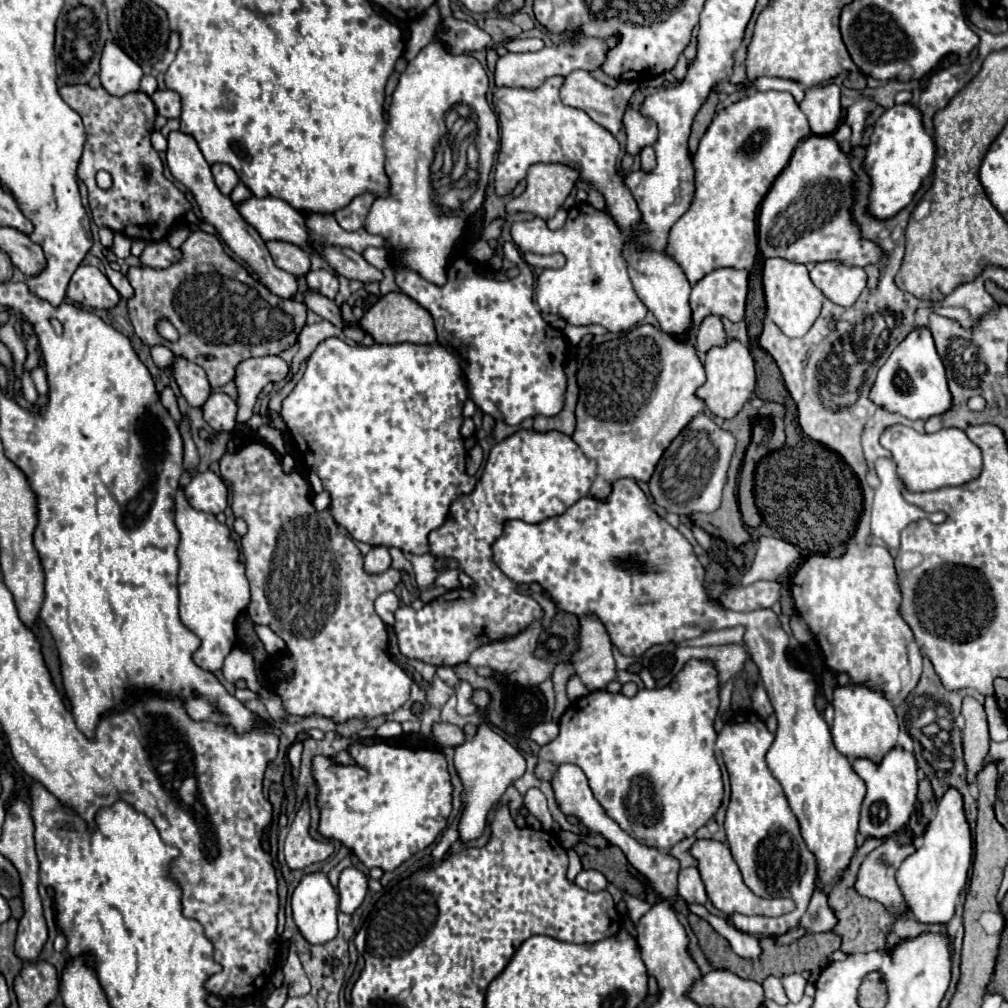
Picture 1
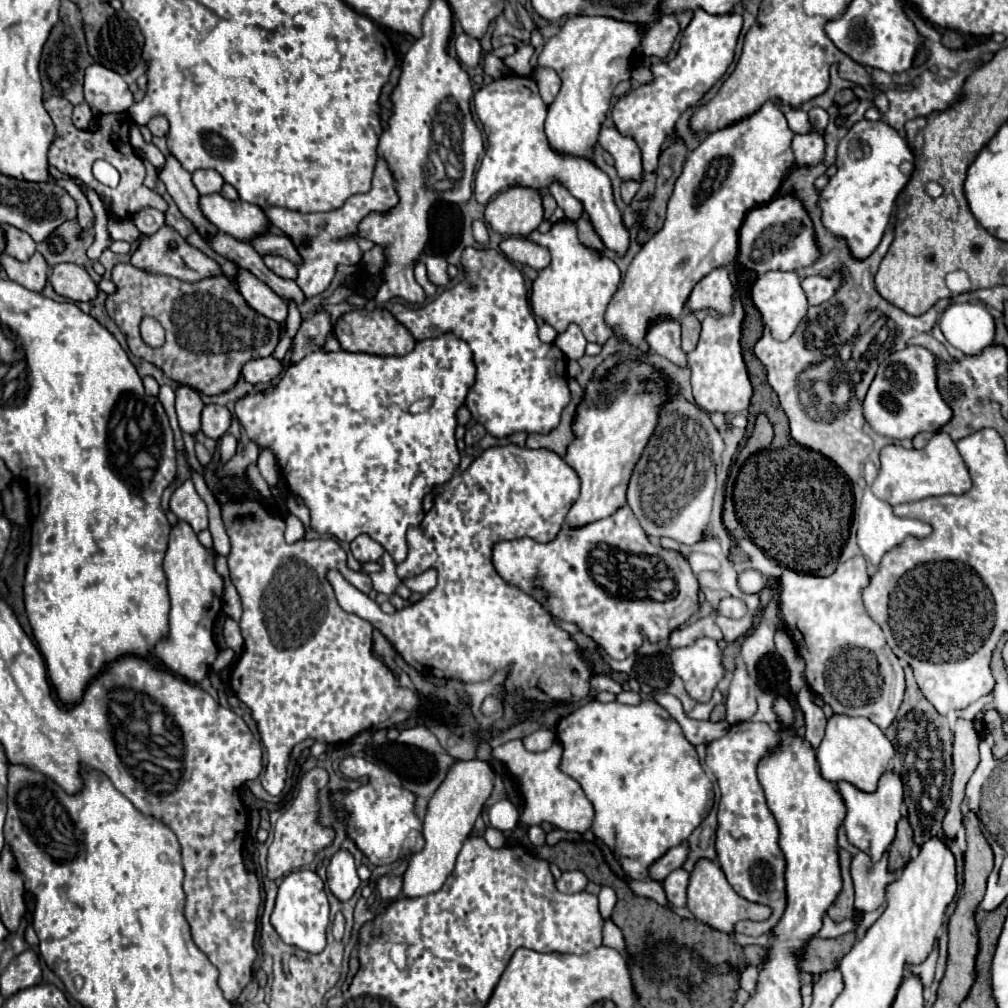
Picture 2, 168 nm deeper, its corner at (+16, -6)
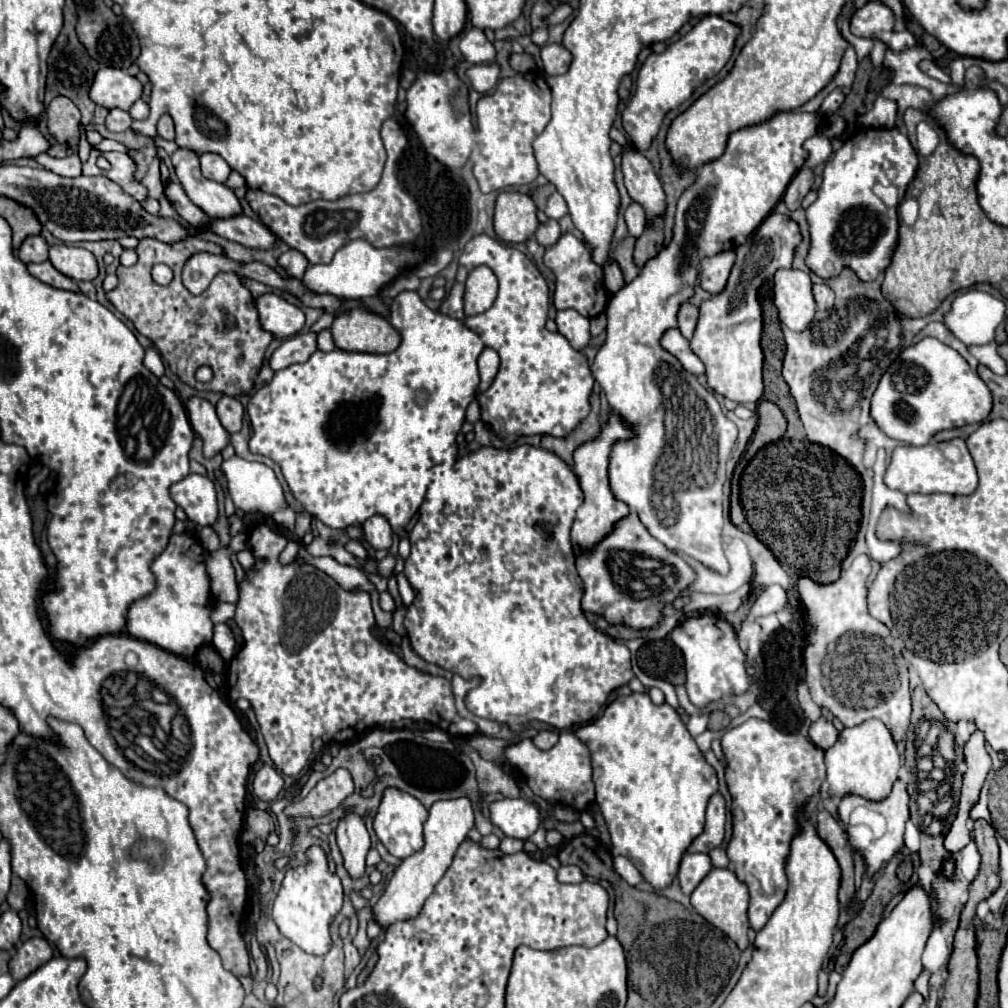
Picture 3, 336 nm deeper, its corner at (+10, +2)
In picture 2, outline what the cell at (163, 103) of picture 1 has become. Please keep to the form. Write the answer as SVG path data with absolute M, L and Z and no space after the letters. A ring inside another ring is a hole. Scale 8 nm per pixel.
M156 115L156 117L152 117L150 121L148 121L148 129L152 131L152 135L158 135L158 137L162 137L162 135L166 135L168 133L168 119L164 117L164 115Z

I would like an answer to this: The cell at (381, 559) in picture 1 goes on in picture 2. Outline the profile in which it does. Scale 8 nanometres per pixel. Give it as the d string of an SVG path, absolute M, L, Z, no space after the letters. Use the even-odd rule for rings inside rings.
M358 535L350 543L350 551L356 557L356 561L368 563L368 561L378 561L384 553L384 547L380 543L376 543L374 539L370 539L368 535Z

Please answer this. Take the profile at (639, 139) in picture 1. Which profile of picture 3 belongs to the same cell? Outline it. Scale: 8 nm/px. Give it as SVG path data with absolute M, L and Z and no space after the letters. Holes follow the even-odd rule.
M615 127L610 131L612 141L624 145L624 159L622 159L622 173L624 173L624 185L628 189L628 195L632 201L644 207L648 223L656 217L664 217L666 213L666 193L662 189L662 183L658 181L658 175L654 173L654 167L650 161L630 151L626 145L626 134Z

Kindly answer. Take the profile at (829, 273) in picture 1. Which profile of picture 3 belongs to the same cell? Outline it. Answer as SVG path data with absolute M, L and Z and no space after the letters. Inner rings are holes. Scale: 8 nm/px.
M814 285L814 299L818 309L834 307L834 291L828 285Z

